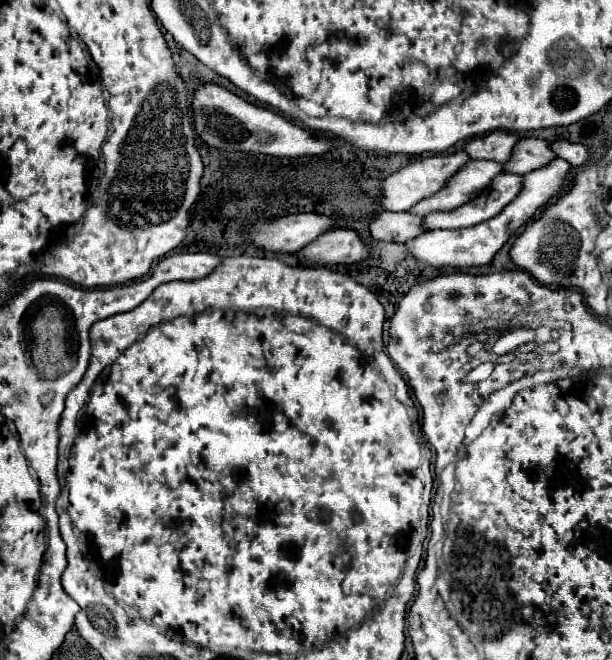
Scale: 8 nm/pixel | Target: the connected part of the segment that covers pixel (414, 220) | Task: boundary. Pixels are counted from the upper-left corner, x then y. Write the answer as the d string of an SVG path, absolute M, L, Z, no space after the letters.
M378 213L370 223L370 235L376 241L394 241L402 243L408 239L414 239L420 235L422 229L422 217L410 215L410 213Z

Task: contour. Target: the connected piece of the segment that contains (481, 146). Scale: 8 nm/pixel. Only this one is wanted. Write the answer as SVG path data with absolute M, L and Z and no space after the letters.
M494 131L486 137L474 137L464 145L464 151L470 159L488 159L504 163L512 155L512 147L516 145L518 135L506 131Z

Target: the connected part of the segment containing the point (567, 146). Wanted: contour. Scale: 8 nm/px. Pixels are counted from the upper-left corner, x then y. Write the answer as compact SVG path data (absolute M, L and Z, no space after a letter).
M552 141L550 149L554 149L556 157L568 161L570 165L578 167L588 161L588 149L582 143L570 143L570 141Z

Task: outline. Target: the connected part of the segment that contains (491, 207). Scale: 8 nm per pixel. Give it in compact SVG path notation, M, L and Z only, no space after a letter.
M502 173L496 177L494 185L474 197L474 201L462 205L462 209L454 209L454 213L428 213L424 215L426 231L432 229L462 229L472 227L482 221L492 219L498 215L518 193L522 187L522 177L512 173Z

